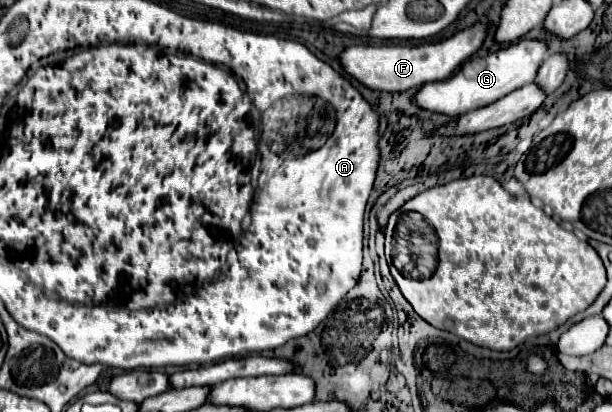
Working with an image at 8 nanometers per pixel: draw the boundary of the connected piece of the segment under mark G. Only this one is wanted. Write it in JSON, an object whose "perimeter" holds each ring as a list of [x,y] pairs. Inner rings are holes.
{"perimeter":[[[521,39],[519,43],[511,45],[509,49],[501,49],[495,53],[489,53],[485,57],[475,57],[469,59],[467,63],[461,65],[461,69],[451,75],[445,81],[437,81],[437,83],[425,83],[415,95],[413,95],[413,103],[425,111],[433,111],[433,113],[441,113],[441,115],[449,115],[449,117],[457,117],[461,113],[469,113],[473,109],[485,107],[505,95],[509,95],[511,91],[533,83],[537,69],[541,65],[541,61],[547,55],[547,43],[545,39],[537,39],[537,41],[529,41],[529,39]]]}

